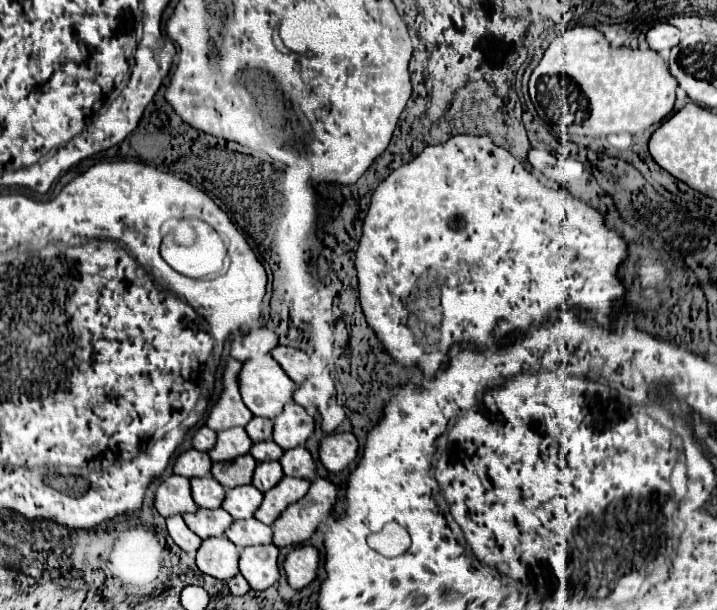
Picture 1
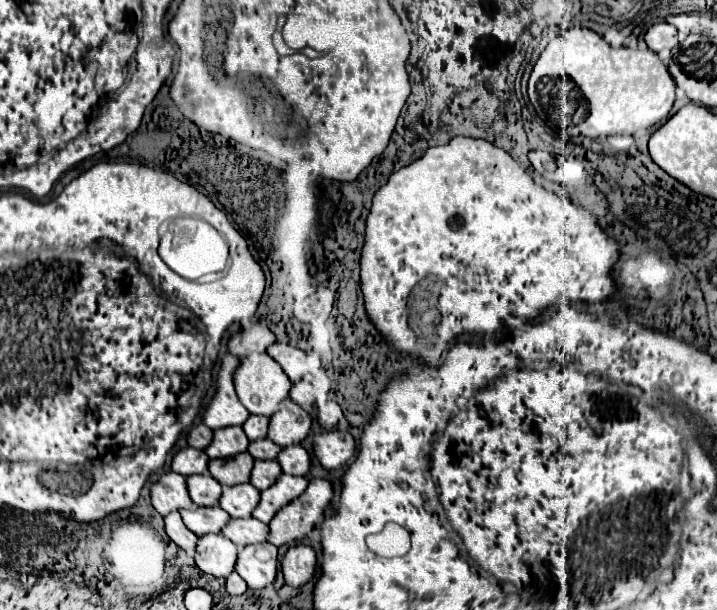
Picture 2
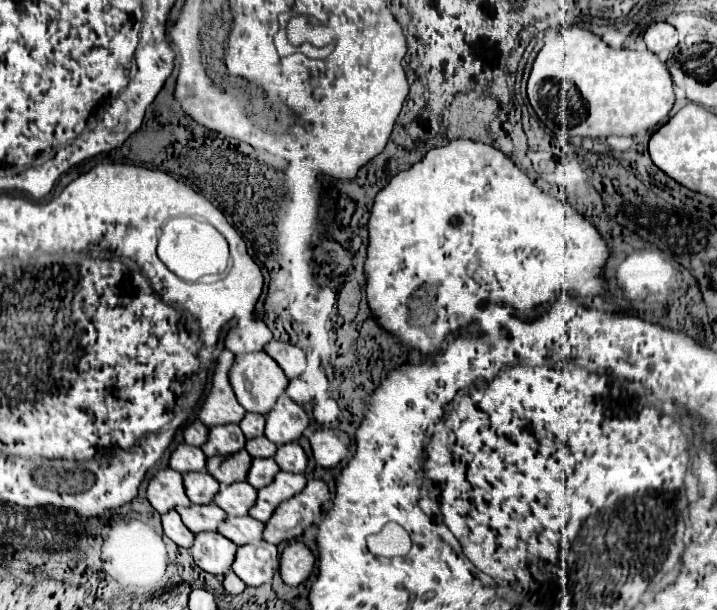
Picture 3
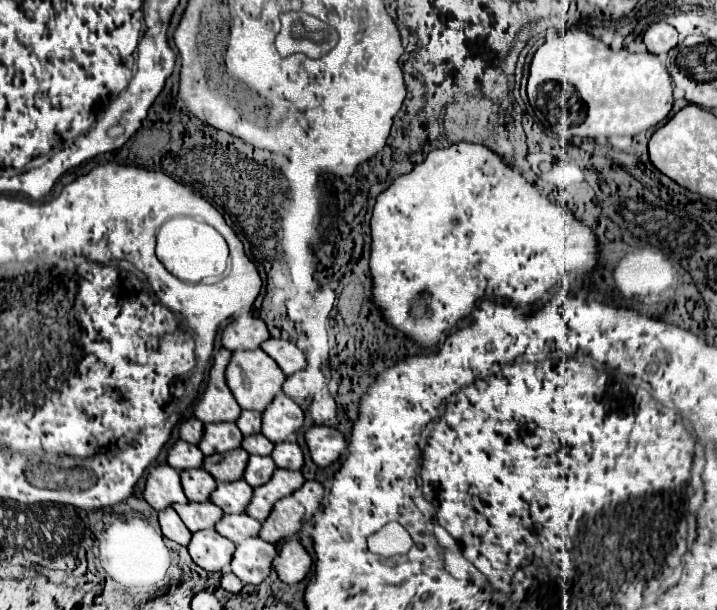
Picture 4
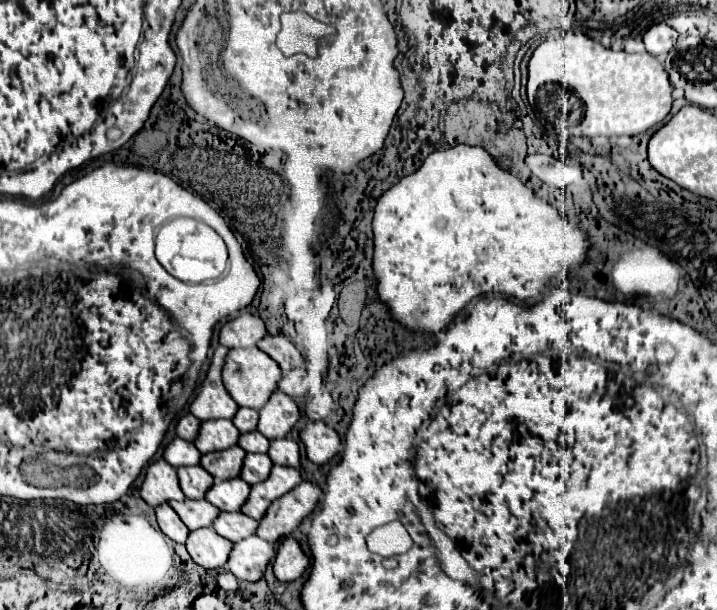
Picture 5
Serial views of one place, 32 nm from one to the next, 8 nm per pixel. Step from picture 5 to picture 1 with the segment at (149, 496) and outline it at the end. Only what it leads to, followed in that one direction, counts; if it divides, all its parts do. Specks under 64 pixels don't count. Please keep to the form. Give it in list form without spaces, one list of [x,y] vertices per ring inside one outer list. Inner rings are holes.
[[[170,474],[162,478],[160,486],[154,492],[154,506],[156,510],[168,518],[172,514],[182,514],[182,512],[196,512],[198,506],[192,500],[188,478]]]

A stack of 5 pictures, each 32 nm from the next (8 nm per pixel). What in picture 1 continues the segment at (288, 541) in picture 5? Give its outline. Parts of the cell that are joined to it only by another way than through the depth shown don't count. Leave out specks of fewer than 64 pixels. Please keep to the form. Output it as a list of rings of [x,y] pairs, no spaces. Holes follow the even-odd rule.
[[[310,544],[292,548],[284,560],[284,572],[292,588],[308,586],[318,572],[318,550]]]

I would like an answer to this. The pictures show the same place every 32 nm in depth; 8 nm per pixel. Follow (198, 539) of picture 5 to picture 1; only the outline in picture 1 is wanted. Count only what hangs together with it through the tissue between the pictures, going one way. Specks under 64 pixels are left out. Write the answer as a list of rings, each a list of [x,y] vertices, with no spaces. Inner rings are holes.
[[[208,538],[198,548],[196,566],[208,576],[228,582],[238,574],[238,558],[240,550],[228,538]]]

